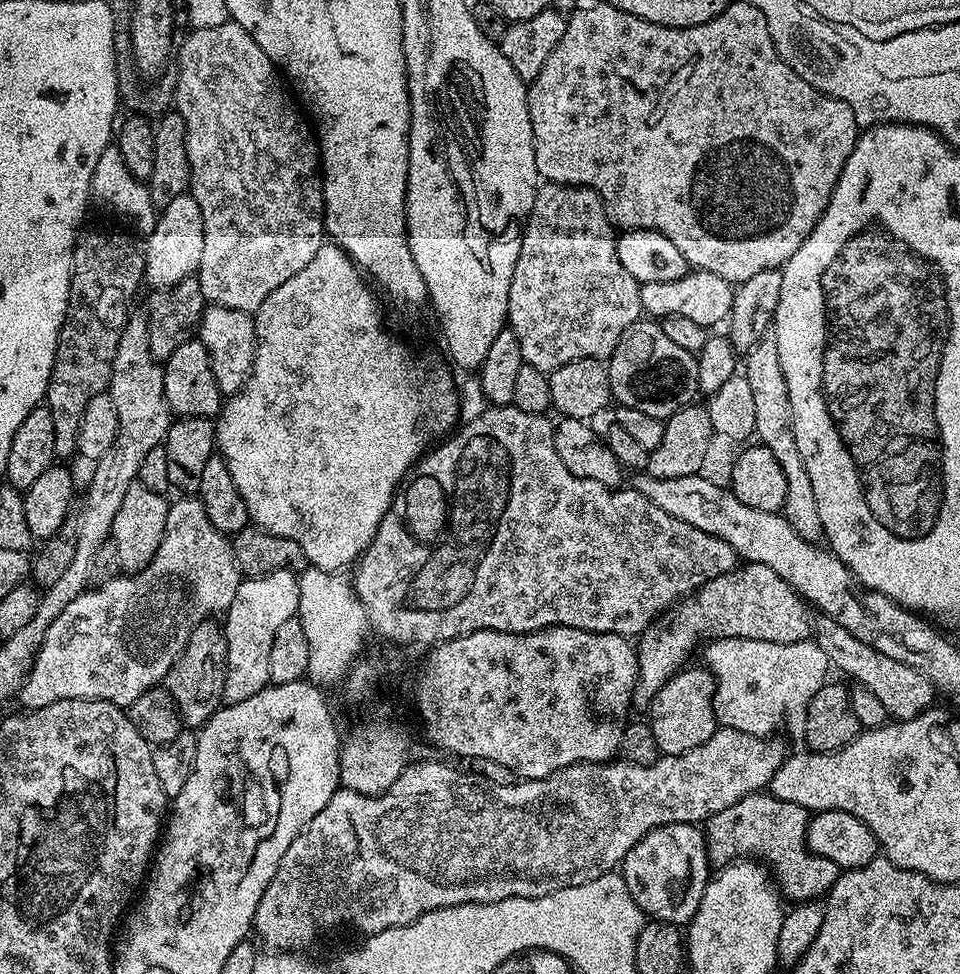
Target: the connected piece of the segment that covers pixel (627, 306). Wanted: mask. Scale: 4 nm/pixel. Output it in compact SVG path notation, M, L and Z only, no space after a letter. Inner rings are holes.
M547 182L537 188L534 206L520 237L520 253L514 278L510 278L508 299L507 327L518 338L518 346L522 346L524 363L550 373L558 366L566 366L566 362L582 358L607 361L614 346L618 346L618 338L635 320L641 319L641 285L618 262L617 235L604 203L592 188Z

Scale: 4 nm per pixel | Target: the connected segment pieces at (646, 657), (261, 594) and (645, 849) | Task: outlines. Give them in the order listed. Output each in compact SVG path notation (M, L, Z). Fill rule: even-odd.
M745 563L733 571L706 582L697 588L691 596L684 597L683 600L667 609L667 616L668 628L652 626L639 637L636 648L638 674L636 675L636 687L632 689L633 705L647 706L651 704L654 694L658 694L662 685L689 663L688 655L695 650L699 640L708 642L725 640L726 638L742 638L743 640L761 640L762 642L778 642L779 644L797 644L809 639L814 632L813 609L789 584L782 578L778 578L778 574L774 574L774 570L770 570L770 566L765 564Z
M291 568L274 570L274 574L265 576L241 579L238 594L234 596L234 602L230 604L222 620L226 638L226 678L222 697L224 704L246 702L246 698L254 698L254 694L258 694L258 690L268 687L270 683L270 645L274 643L274 634L277 633L278 626L282 626L282 622L286 622L286 618L295 616L298 610L299 589L300 581L297 573L293 572Z
M663 824L631 848L619 865L618 871L630 890L630 898L651 919L664 920L667 924L691 924L702 894L710 879L708 843L704 841L703 827L695 824Z

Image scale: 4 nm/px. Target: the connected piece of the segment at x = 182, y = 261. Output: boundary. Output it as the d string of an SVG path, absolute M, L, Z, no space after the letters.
M191 194L174 198L170 206L166 206L157 215L154 230L146 238L148 248L144 254L144 280L149 289L169 288L182 282L188 276L196 276L202 262L202 210L198 210L198 202Z

